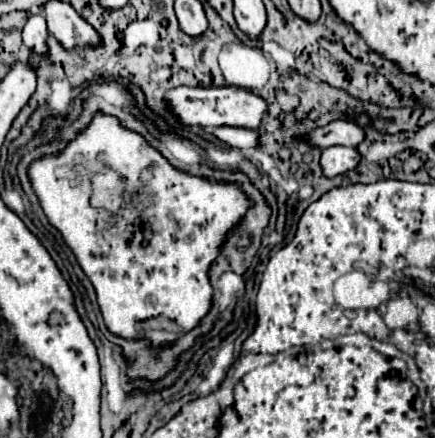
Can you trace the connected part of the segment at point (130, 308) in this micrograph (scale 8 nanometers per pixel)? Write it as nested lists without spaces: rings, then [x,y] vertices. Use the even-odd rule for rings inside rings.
[[[101,111],[95,113],[90,125],[84,131],[79,132],[76,139],[68,143],[58,155],[47,155],[33,162],[28,169],[28,174],[33,191],[39,197],[41,209],[45,211],[49,223],[63,235],[79,267],[83,269],[91,285],[95,287],[97,303],[99,303],[99,309],[103,313],[103,321],[109,333],[123,337],[123,339],[147,339],[151,347],[155,349],[171,347],[177,343],[177,339],[183,333],[189,333],[191,329],[195,329],[201,323],[201,319],[211,311],[213,287],[209,281],[209,269],[219,257],[221,245],[225,245],[225,241],[229,239],[229,233],[241,225],[241,221],[247,217],[249,209],[253,207],[253,201],[247,197],[247,193],[241,189],[239,183],[213,181],[209,177],[189,175],[173,167],[161,153],[157,153],[155,147],[151,147],[143,139],[143,135],[139,135],[133,129],[123,127],[115,115],[107,115]],[[99,153],[105,153],[107,163],[113,169],[117,169],[121,177],[125,175],[125,181],[127,181],[125,185],[127,205],[123,203],[123,209],[117,213],[117,229],[115,227],[103,229],[109,219],[106,209],[89,207],[92,195],[89,183],[77,189],[71,189],[67,181],[58,179],[55,175],[54,164],[57,162],[73,164],[74,158],[79,154],[96,158]],[[145,167],[149,167],[153,173],[153,179],[149,183],[143,183],[140,177],[141,169]],[[149,199],[154,199],[154,205],[148,207],[140,219],[139,210]],[[142,228],[153,234],[153,241],[149,247],[142,246]]]

